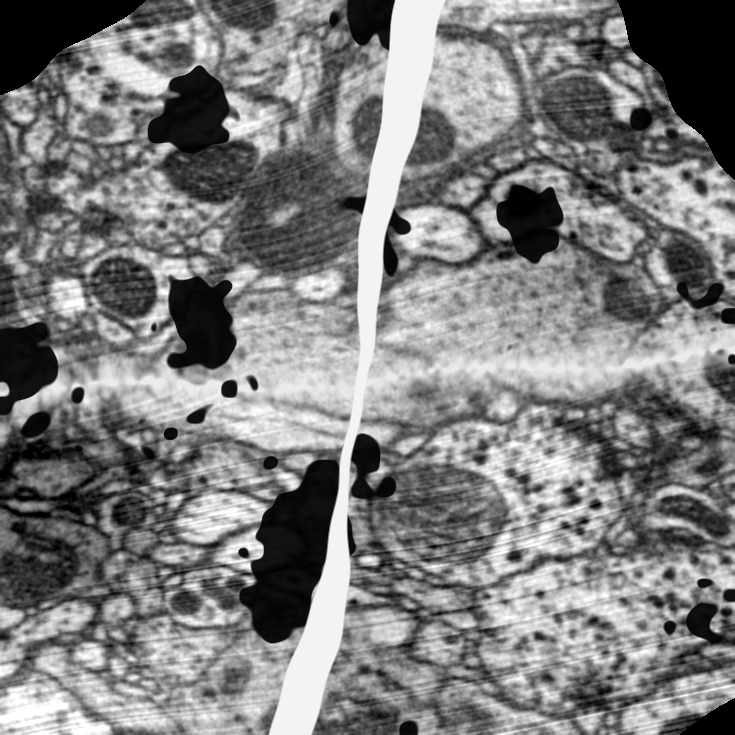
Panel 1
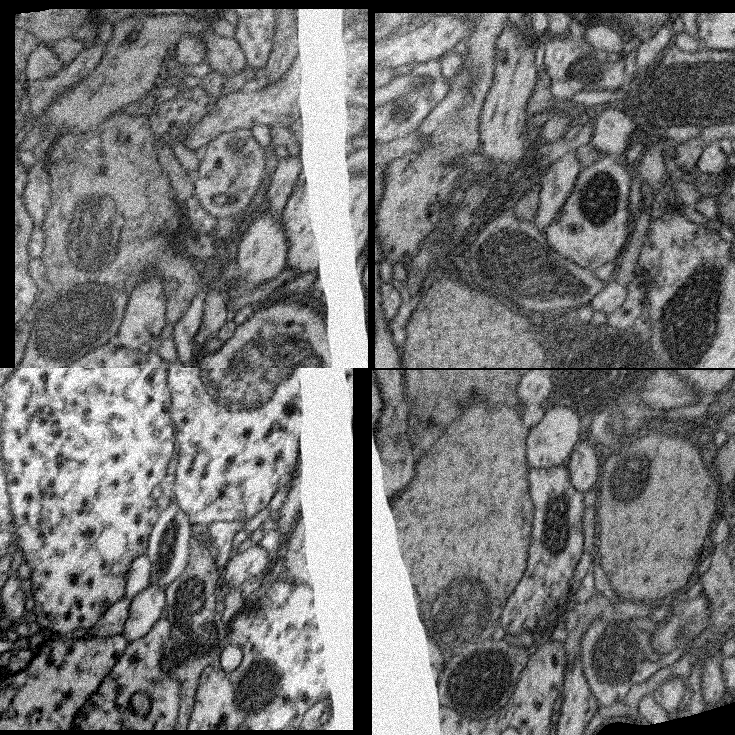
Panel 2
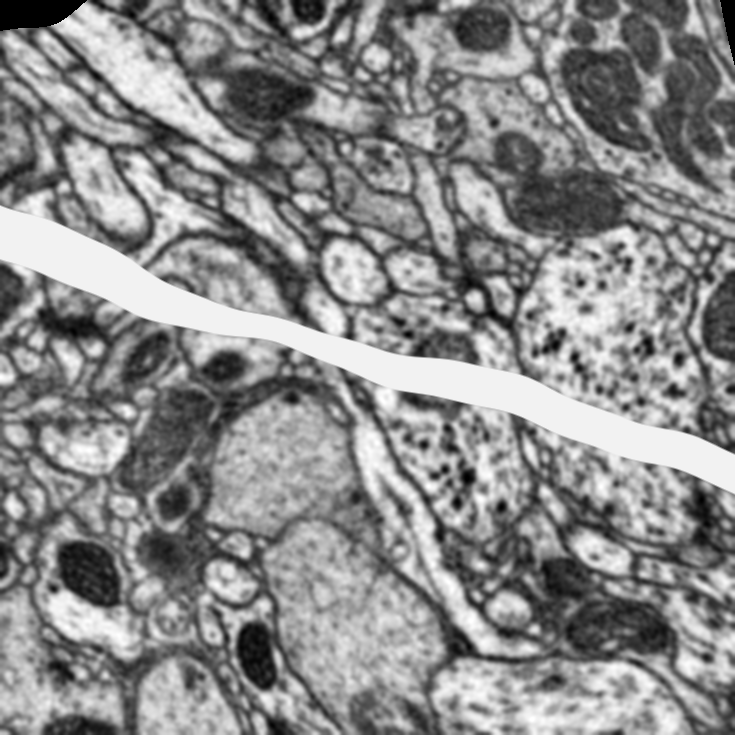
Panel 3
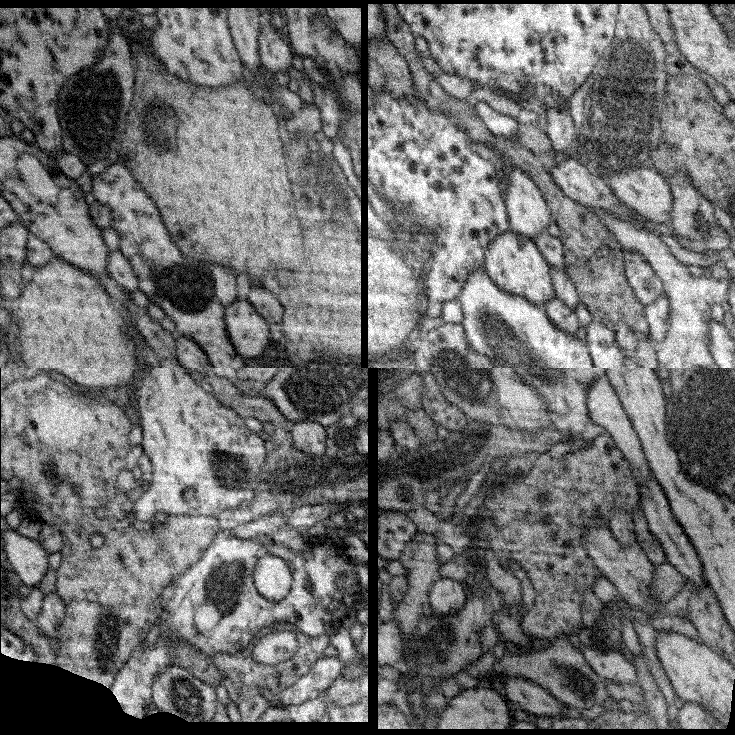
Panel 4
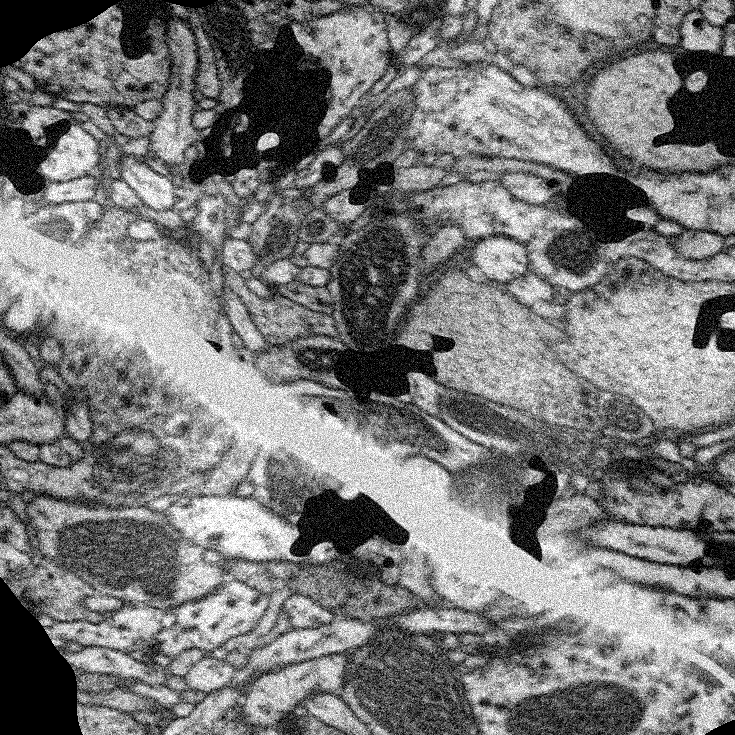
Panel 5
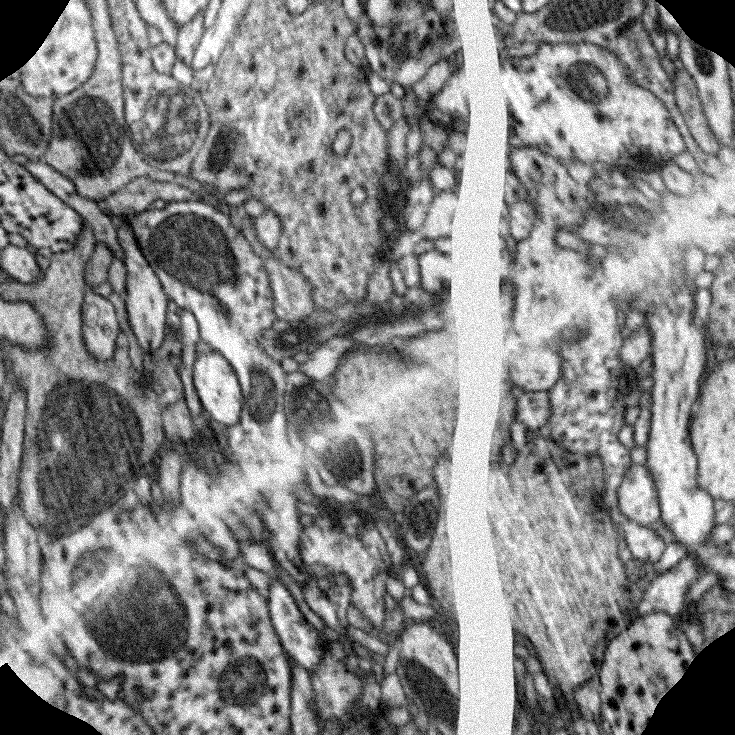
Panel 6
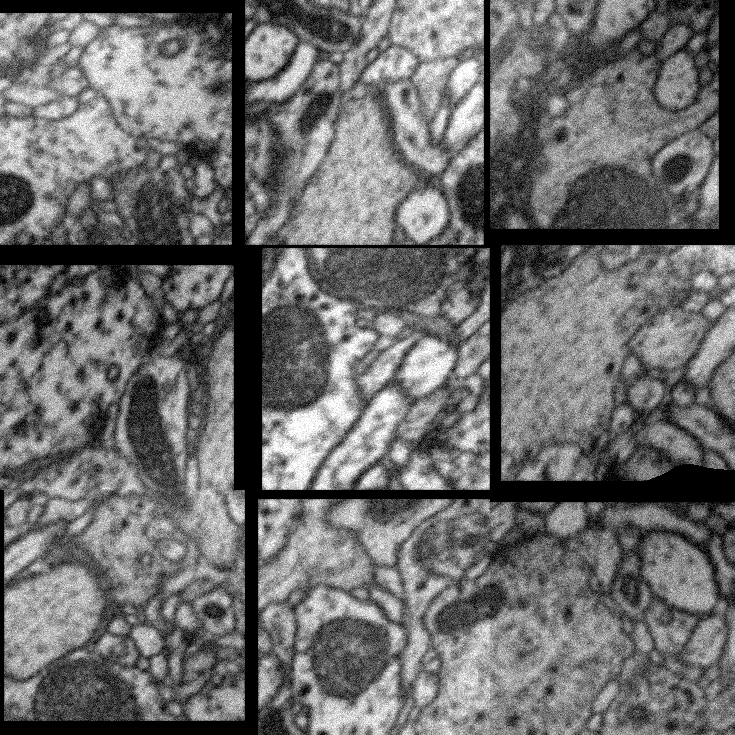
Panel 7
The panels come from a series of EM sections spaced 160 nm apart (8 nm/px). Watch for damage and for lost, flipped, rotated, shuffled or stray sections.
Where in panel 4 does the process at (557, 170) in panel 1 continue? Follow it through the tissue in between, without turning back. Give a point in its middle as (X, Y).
(194, 295)

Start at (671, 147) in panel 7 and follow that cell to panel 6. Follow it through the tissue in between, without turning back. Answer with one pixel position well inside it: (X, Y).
(102, 328)

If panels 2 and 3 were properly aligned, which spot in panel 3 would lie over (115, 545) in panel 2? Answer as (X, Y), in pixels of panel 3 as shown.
(602, 487)

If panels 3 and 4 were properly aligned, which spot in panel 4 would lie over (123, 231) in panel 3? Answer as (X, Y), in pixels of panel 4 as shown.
(544, 502)

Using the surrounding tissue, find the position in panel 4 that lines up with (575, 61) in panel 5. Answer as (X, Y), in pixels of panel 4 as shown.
(96, 395)

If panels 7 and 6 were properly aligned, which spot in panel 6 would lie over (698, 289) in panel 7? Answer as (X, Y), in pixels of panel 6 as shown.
(609, 447)

